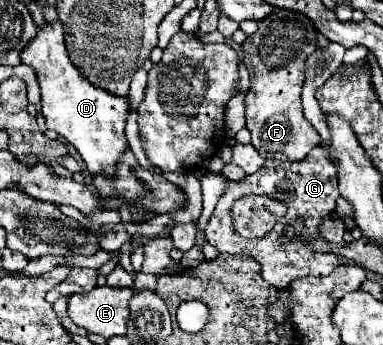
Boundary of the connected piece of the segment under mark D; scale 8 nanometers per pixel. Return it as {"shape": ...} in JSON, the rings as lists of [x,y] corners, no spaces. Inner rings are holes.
{"shape":[[[56,20],[54,24],[44,24],[38,28],[38,34],[28,42],[28,46],[20,52],[22,64],[28,64],[38,78],[40,94],[42,94],[42,110],[46,128],[58,132],[66,138],[82,156],[92,176],[98,172],[114,174],[116,160],[126,150],[126,116],[128,116],[128,100],[122,96],[108,94],[98,86],[92,86],[80,70],[70,62],[66,46],[64,46],[64,32],[62,22]]]}

